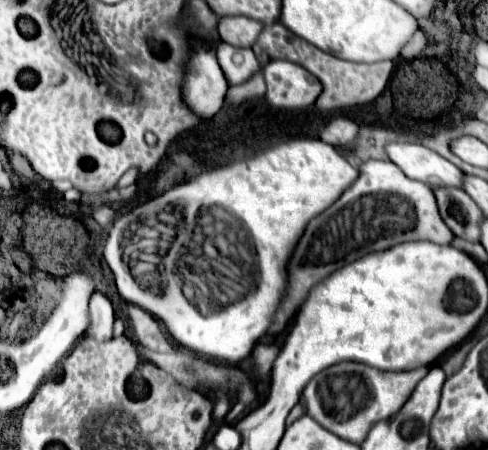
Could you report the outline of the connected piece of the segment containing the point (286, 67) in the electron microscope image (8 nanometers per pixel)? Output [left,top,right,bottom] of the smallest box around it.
[262,60,322,108]

